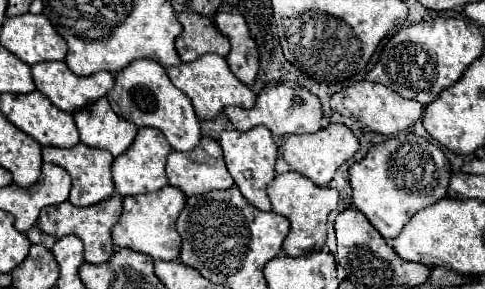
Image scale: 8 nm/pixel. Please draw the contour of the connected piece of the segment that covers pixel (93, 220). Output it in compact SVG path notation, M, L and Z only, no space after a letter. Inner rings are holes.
M117 193L101 203L91 205L91 207L75 207L69 201L63 201L59 205L45 207L39 215L37 225L43 229L43 233L53 235L53 237L63 237L63 235L71 235L71 233L77 235L85 247L85 261L87 263L103 263L115 251L115 245L111 241L111 227L121 217L121 201L123 201L123 197Z

